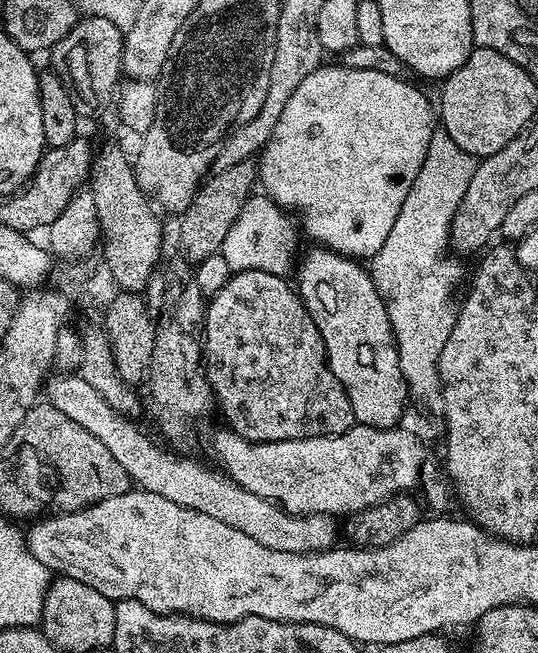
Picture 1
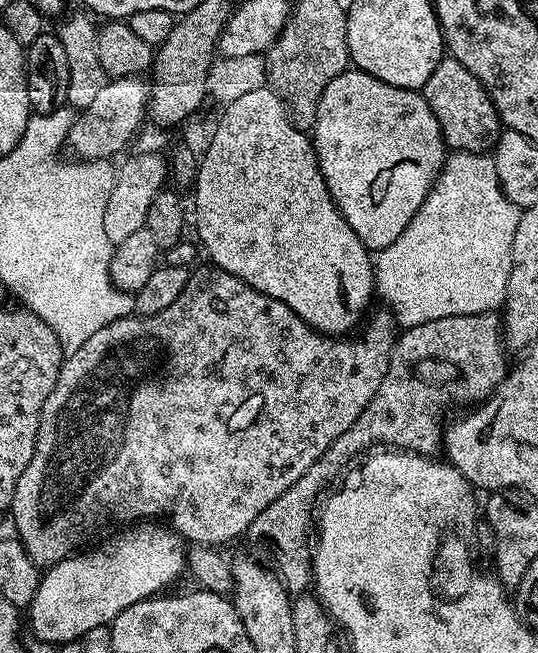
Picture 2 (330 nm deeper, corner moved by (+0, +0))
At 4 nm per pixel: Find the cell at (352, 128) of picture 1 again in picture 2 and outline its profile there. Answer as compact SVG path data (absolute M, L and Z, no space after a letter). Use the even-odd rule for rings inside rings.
M359 70L342 72L326 86L325 92L320 95L316 121L312 124L310 135L312 137L312 145L316 148L316 157L320 163L324 181L338 206L338 210L344 215L346 222L350 222L350 230L354 230L354 234L358 234L360 241L369 250L379 250L390 246L390 242L394 242L394 238L398 238L398 234L402 234L402 230L406 230L410 218L414 218L414 214L418 214L422 202L430 194L432 184L436 181L436 175L443 170L446 159L446 145L440 133L438 118L435 117L430 106L424 101L421 93L410 88L390 86L386 82L382 82L378 78Z

